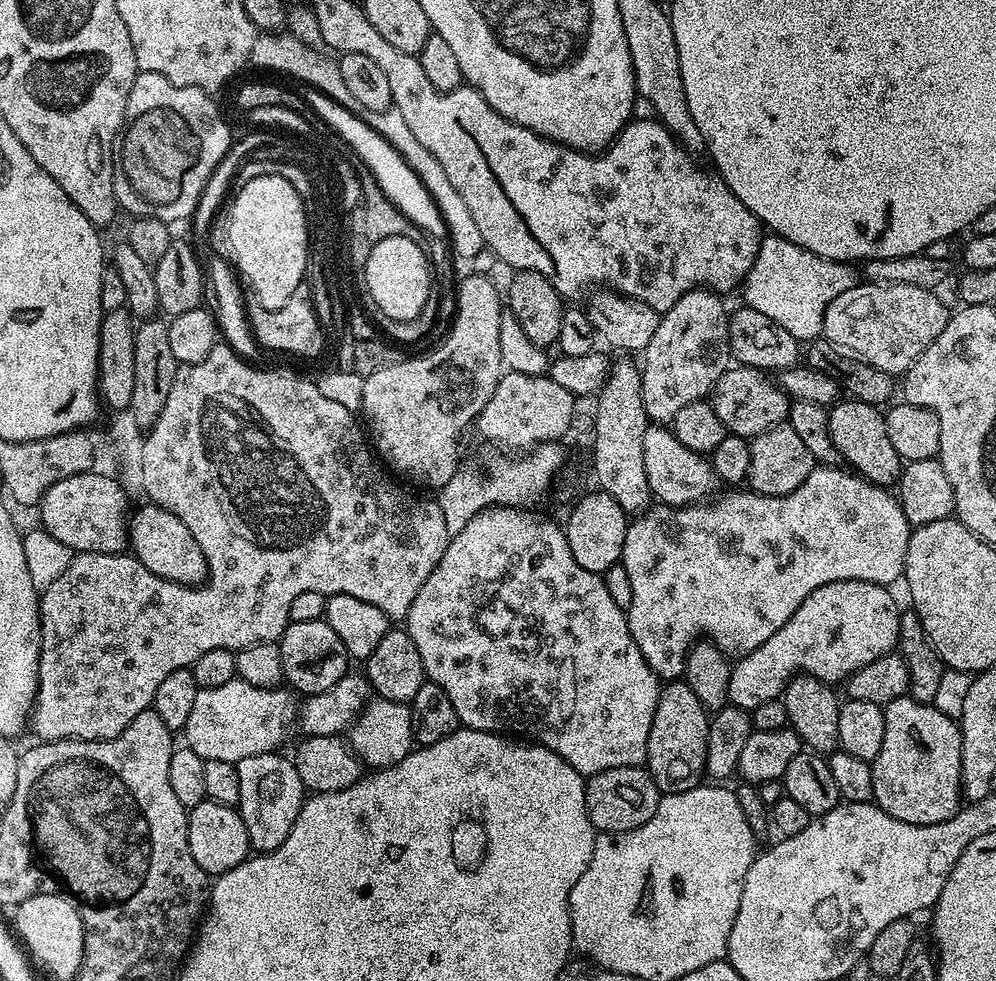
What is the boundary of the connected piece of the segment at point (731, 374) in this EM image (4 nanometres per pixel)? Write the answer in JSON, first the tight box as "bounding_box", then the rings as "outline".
{"bounding_box":[710,366,790,438],"outline":[[[732,366],[713,386],[710,403],[714,414],[722,418],[725,430],[734,436],[751,438],[762,434],[775,424],[787,421],[790,397],[780,389],[779,383],[771,375],[761,372],[760,369]]]}

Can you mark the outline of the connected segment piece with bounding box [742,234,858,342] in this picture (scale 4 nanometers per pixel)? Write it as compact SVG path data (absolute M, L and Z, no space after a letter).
M775 234L765 235L764 241L760 243L758 258L754 258L754 266L750 266L748 277L744 279L742 293L743 303L747 307L758 310L758 314L766 314L778 326L783 326L794 338L801 342L811 342L824 331L824 311L838 294L846 294L846 290L853 288L858 282L858 272L851 263L838 260L827 260L818 254L810 254L810 250L802 250L802 246L794 246L786 238Z

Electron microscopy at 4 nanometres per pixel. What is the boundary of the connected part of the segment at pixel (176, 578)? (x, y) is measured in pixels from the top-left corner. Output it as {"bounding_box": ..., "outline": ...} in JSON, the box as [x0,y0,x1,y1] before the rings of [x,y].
{"bounding_box":[128,502,208,586],"outline":[[[144,502],[140,509],[131,513],[128,522],[128,543],[131,555],[158,578],[166,578],[175,584],[199,586],[208,579],[208,563],[196,541],[195,531],[189,521],[178,518],[160,502]]]}

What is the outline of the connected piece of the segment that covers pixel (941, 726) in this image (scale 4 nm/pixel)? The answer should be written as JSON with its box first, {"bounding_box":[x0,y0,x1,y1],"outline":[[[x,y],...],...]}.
{"bounding_box":[870,695,962,824],"outline":[[[911,695],[899,696],[894,702],[883,705],[886,734],[882,737],[882,750],[870,761],[874,774],[872,800],[894,818],[911,824],[937,824],[946,822],[962,807],[962,734],[960,725],[936,708],[935,703],[923,704]]]}

